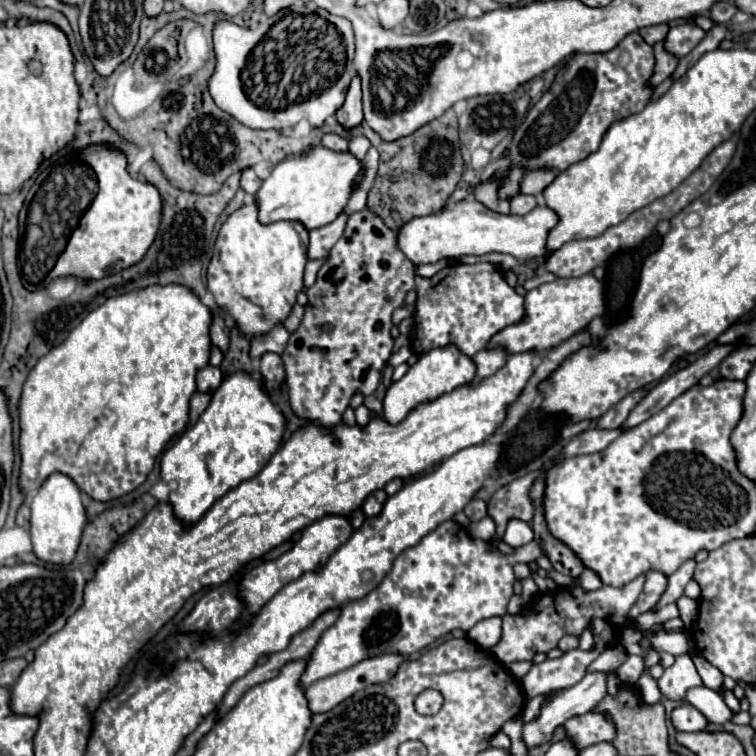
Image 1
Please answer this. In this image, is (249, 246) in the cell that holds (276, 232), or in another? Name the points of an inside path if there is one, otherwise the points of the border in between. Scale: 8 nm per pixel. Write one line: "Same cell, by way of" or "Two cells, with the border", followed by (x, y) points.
Same cell, by way of (268, 233), (252, 252)

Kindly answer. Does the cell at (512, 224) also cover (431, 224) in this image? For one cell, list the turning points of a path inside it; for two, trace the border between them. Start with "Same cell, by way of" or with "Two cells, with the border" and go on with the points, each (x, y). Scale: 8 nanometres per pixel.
Same cell, by way of (472, 218)

